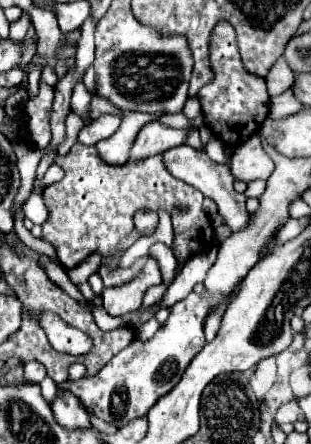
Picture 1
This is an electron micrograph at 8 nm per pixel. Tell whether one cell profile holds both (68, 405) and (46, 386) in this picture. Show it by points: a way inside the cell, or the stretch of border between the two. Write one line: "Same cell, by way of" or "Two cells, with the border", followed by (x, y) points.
Two cells, with the border (51, 406), (60, 388)

